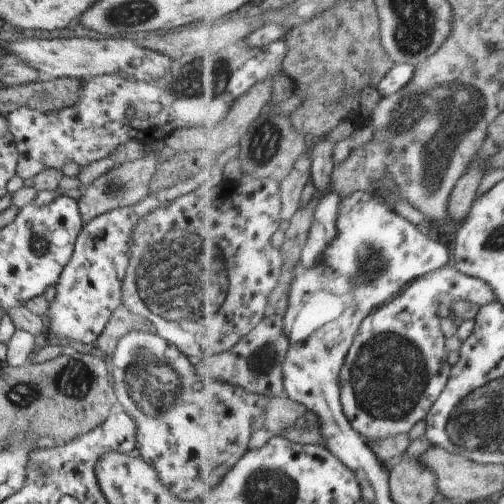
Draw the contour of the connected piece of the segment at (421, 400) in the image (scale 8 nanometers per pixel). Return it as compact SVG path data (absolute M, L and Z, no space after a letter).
M456 266L444 267L416 279L394 300L372 313L356 335L343 368L343 405L348 418L368 440L386 440L408 434L420 420L429 415L436 401L444 394L453 373L450 364L451 342L442 330L438 308L445 304L450 309L462 301L478 302L481 307L498 300L497 290L485 280L464 274Z

